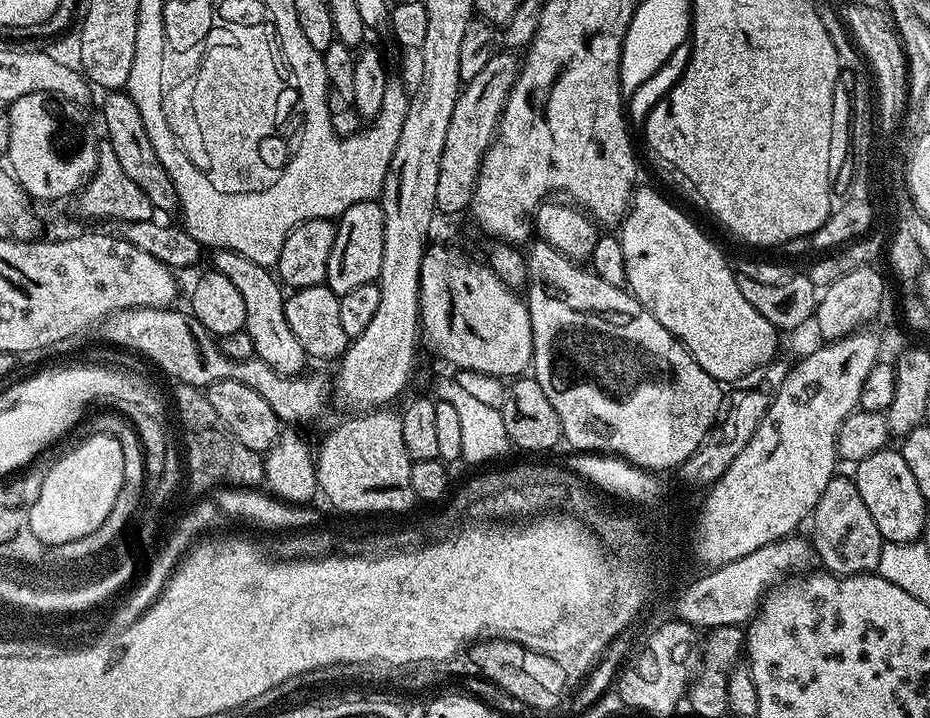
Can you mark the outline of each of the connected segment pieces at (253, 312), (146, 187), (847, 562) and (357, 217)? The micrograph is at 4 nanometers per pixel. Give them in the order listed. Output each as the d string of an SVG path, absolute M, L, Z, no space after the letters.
M229 248L213 251L211 256L211 271L230 278L230 283L242 294L246 306L244 331L250 334L254 342L255 359L266 362L266 366L270 366L275 372L283 372L285 376L303 373L306 355L298 338L290 330L290 322L286 322L286 292L279 279L269 269L258 266L258 262L250 262L246 254L238 254Z
M124 90L109 92L103 98L105 99L104 128L108 131L106 143L114 150L122 170L141 188L142 194L146 194L146 198L150 198L153 209L157 213L175 213L178 205L174 182L170 182L170 174L166 174L166 166L162 166L162 162L154 150L154 142L150 142L150 134L146 134L142 114L138 112L134 98L130 98L127 91Z
M843 474L832 477L832 481L822 490L822 498L818 498L816 508L810 517L813 536L810 543L827 571L836 576L863 576L877 571L882 548L886 541L878 534L878 525L870 518L870 510L866 510L866 502L862 502L862 494L858 494L855 479L848 480Z
M376 200L354 202L338 218L334 246L330 246L328 279L326 284L336 296L350 294L358 286L375 284L380 279L382 270L382 246L386 242L386 226L382 206Z

